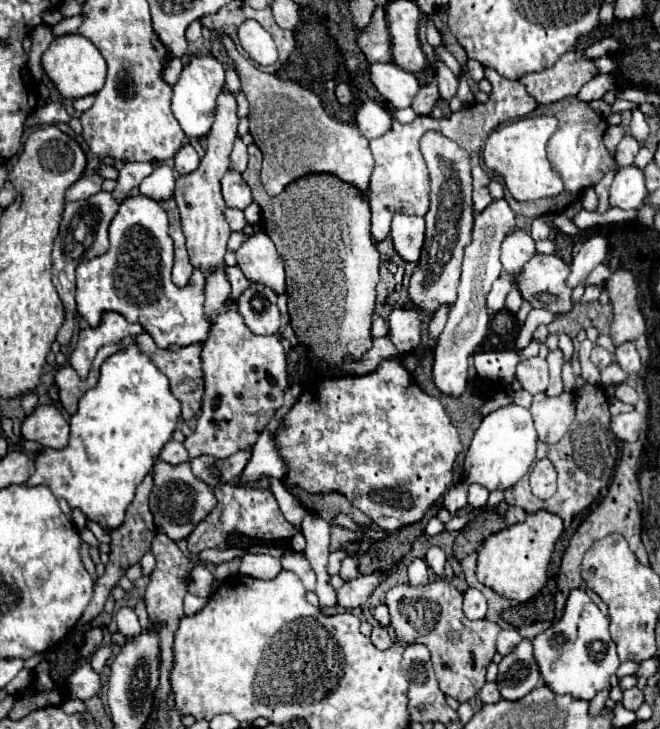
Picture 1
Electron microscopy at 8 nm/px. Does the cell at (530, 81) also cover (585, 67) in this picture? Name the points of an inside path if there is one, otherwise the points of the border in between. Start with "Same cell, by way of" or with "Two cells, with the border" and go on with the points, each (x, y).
Same cell, by way of (557, 75)

